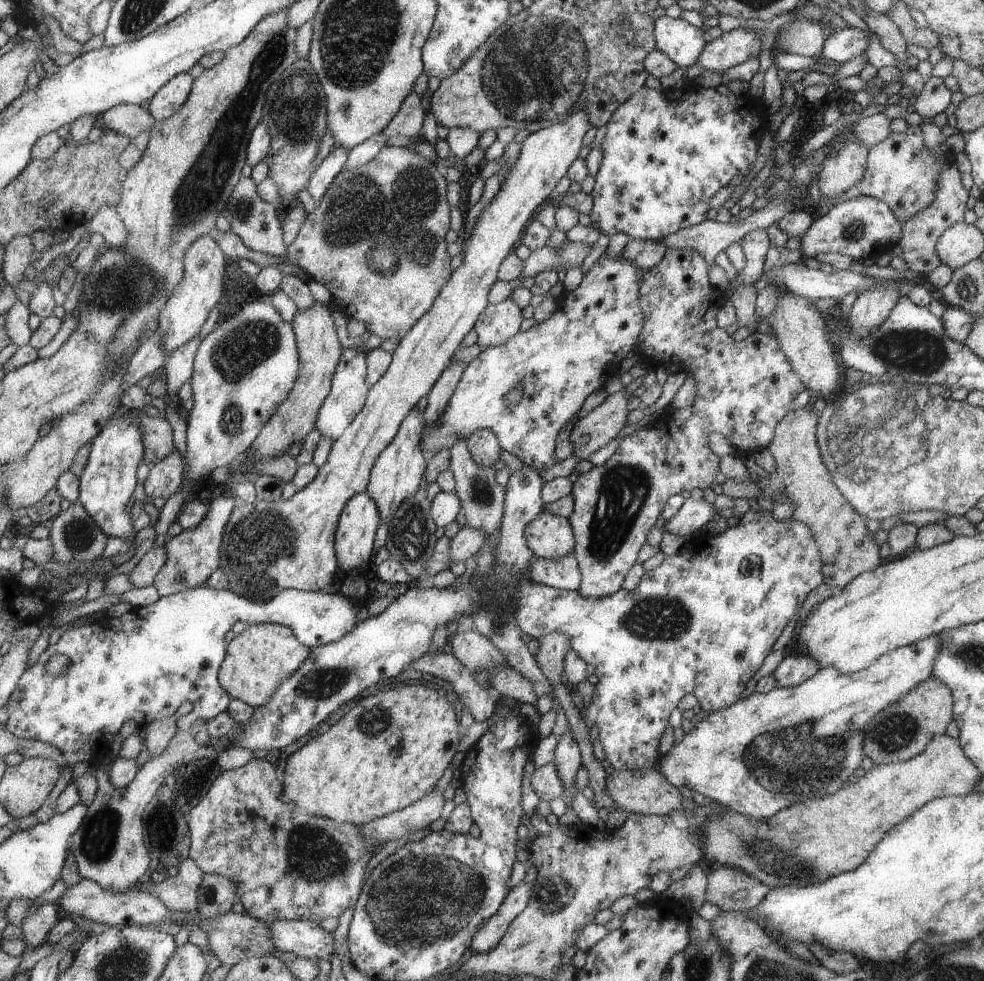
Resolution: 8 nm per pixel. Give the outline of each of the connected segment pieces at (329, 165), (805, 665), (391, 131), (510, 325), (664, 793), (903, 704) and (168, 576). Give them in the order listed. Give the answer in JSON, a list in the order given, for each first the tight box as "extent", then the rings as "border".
[{"extent":[308,146,350,202],"border":[[[332,146],[328,156],[314,170],[313,177],[310,178],[308,192],[317,202],[326,194],[326,190],[338,173],[344,169],[344,164],[348,160],[350,150],[342,146]]]},{"extent":[771,652,819,688],"border":[[[792,652],[785,655],[771,675],[776,680],[776,688],[792,688],[810,680],[819,668],[814,658]]]},{"extent":[382,92,426,138],"border":[[[412,92],[405,98],[404,104],[393,120],[382,130],[382,134],[386,138],[401,135],[415,138],[423,130],[425,116],[426,111],[422,107],[422,98],[416,92]]]},{"extent":[474,299,522,349],"border":[[[506,299],[500,304],[489,304],[474,325],[478,334],[477,343],[483,349],[505,344],[520,332],[520,324],[522,310],[512,299]]]},{"extent":[606,768,684,816],"border":[[[644,768],[644,770],[613,770],[607,773],[606,792],[616,802],[616,806],[628,812],[640,812],[643,815],[666,816],[674,810],[682,808],[684,797],[678,787],[672,786],[659,770]]]},{"extent":[862,676,953,766],"border":[[[931,676],[920,682],[920,685],[915,686],[908,694],[904,694],[904,698],[878,712],[877,716],[866,724],[866,740],[862,744],[862,750],[866,751],[866,756],[875,766],[906,762],[924,752],[934,737],[947,732],[949,724],[953,723],[953,706],[953,690]]]},{"extent":[154,496,234,597],"border":[[[218,496],[210,502],[206,518],[192,530],[182,530],[165,544],[168,558],[166,564],[154,578],[154,588],[161,597],[180,593],[186,589],[198,588],[207,584],[208,578],[221,566],[221,547],[224,546],[224,533],[234,510],[234,498]]]}]

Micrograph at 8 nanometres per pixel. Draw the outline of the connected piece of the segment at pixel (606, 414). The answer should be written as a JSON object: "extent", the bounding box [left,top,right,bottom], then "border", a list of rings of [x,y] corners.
{"extent":[569,390,628,460],"border":[[[626,390],[608,395],[602,404],[574,422],[569,438],[578,460],[588,460],[590,454],[618,436],[627,423],[628,400]]]}

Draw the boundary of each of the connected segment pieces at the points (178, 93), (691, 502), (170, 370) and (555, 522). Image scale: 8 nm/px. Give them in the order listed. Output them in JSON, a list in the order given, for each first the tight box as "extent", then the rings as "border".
[{"extent":[148,73,193,121],"border":[[[189,73],[177,74],[165,83],[161,90],[148,102],[148,112],[155,121],[170,118],[185,102],[193,84]]]},{"extent":[664,497,716,538],"border":[[[693,497],[686,498],[676,516],[665,522],[664,532],[689,538],[693,532],[708,524],[714,518],[714,514],[716,509],[711,502],[708,503],[703,498],[699,500]]]},{"extent":[163,334,201,458],"border":[[[196,334],[180,349],[170,353],[163,367],[166,370],[168,392],[165,419],[172,427],[173,443],[175,449],[182,454],[182,458],[186,458],[186,420],[182,420],[178,415],[178,405],[181,402],[179,390],[184,384],[188,384],[192,376],[194,358],[201,340],[200,334]]]},{"extent":[526,510,576,560],"border":[[[545,510],[526,526],[526,536],[533,554],[546,560],[564,558],[576,548],[576,535],[569,519],[548,514]]]}]

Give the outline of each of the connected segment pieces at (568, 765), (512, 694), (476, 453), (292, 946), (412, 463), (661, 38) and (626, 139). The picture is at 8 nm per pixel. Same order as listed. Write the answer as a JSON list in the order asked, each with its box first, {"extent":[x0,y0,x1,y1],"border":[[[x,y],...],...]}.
[{"extent":[553,731,583,790],"border":[[[572,731],[566,732],[564,736],[559,736],[553,762],[560,771],[562,786],[565,786],[566,790],[572,787],[575,784],[576,772],[583,765],[581,749]]]},{"extent":[490,666,539,706],"border":[[[510,666],[501,668],[500,672],[493,676],[493,680],[490,680],[490,687],[494,689],[496,695],[534,706],[539,698],[532,688],[532,682],[526,680],[522,674],[518,674]]]},{"extent":[466,430,501,468],"border":[[[478,430],[466,440],[466,446],[472,455],[472,460],[484,468],[492,468],[501,459],[500,439],[494,431]]]},{"extent":[269,920,335,961],"border":[[[276,920],[271,922],[269,928],[272,932],[272,942],[276,946],[276,950],[282,952],[292,952],[298,957],[306,957],[309,959],[329,961],[330,956],[335,953],[334,936],[322,926],[320,923],[312,920]]]},{"extent":[366,408,428,524],"border":[[[414,408],[401,425],[400,432],[394,437],[392,444],[388,446],[377,458],[373,466],[372,476],[369,478],[369,485],[366,487],[366,494],[377,502],[381,519],[384,524],[390,524],[398,508],[405,500],[412,498],[420,490],[422,481],[425,480],[425,469],[428,468],[427,456],[421,449],[421,437],[424,432],[422,412]]]},{"extent":[653,13,705,69],"border":[[[661,13],[654,22],[653,34],[657,48],[670,57],[678,67],[686,69],[698,62],[700,52],[705,49],[702,30],[694,28],[688,21],[669,17]]]},{"extent":[590,84,765,240],"border":[[[692,84],[678,92],[678,100],[672,100],[672,90],[642,86],[622,102],[606,124],[606,134],[600,145],[604,158],[590,193],[593,198],[590,215],[596,230],[606,236],[622,233],[631,239],[661,240],[680,229],[706,222],[710,209],[714,209],[710,202],[714,202],[730,182],[738,182],[742,174],[747,176],[758,158],[758,144],[765,124],[754,118],[751,99],[749,95],[733,93],[724,96],[716,88]]]}]

